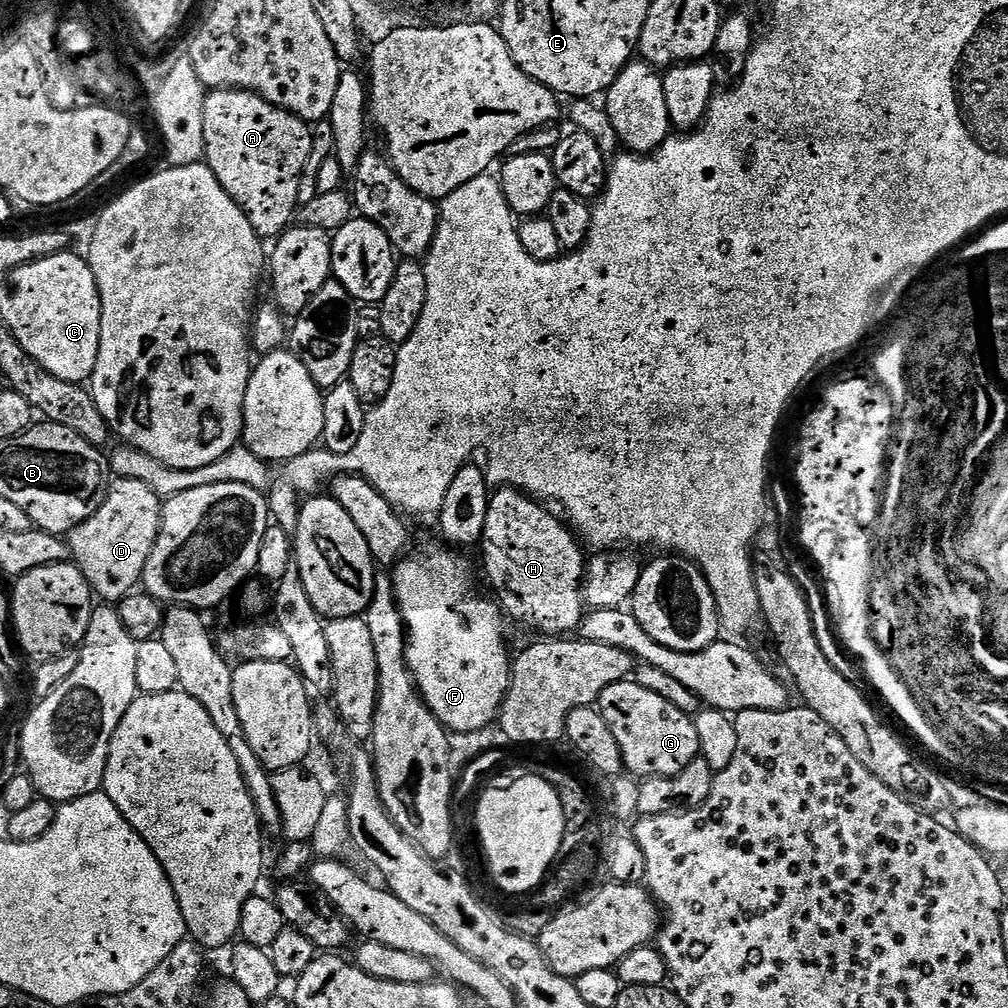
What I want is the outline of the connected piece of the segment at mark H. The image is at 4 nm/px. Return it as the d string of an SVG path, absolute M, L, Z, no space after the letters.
M500 486L491 493L486 514L486 530L482 541L484 560L488 563L488 572L496 584L508 591L508 608L516 616L549 637L572 634L579 629L580 621L586 615L584 603L584 569L586 555L576 545L577 537L570 531L569 525L560 520L532 520L536 508L527 495L521 494L511 486Z

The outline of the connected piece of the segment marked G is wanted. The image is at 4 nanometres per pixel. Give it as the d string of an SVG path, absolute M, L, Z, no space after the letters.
M631 679L619 680L607 688L600 695L598 710L618 738L625 769L629 773L632 771L636 778L673 776L686 770L686 766L700 754L695 719L662 698L662 694L656 694Z

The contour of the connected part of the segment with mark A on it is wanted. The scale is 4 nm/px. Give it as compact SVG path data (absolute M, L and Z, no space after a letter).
M244 88L211 89L204 98L204 113L208 169L222 182L222 190L238 202L261 238L283 236L298 212L298 182L312 149L309 121Z

